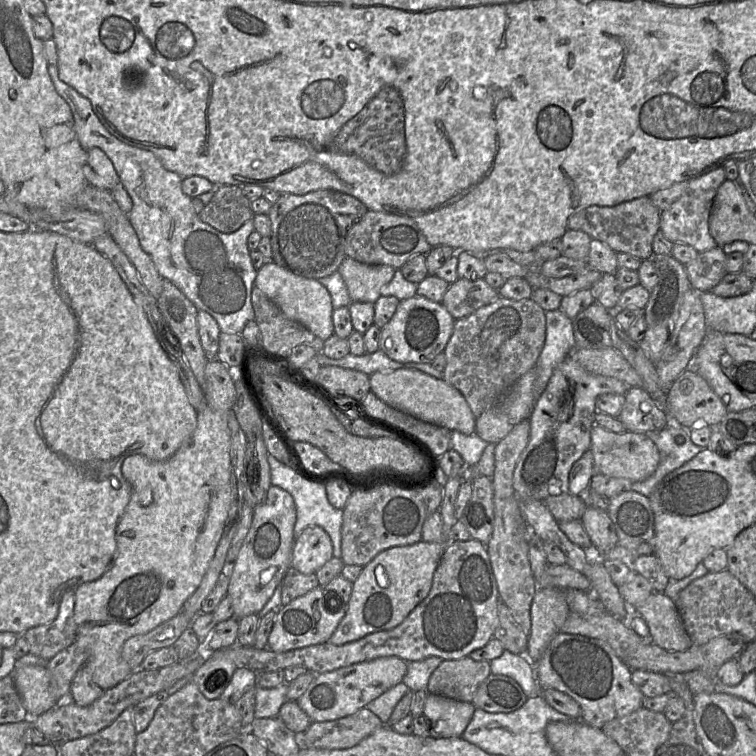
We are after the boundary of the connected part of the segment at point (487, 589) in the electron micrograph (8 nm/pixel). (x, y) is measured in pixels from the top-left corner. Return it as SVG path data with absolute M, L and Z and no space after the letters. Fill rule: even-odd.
M475 539L450 542L446 544L435 569L428 595L393 629L374 632L343 645L325 642L274 652L268 647L256 649L235 643L217 651L223 651L237 668L247 668L257 674L284 670L290 666L303 666L310 672L320 674L386 656L397 656L406 662L429 656L456 660L484 647L493 638L498 600L497 583L486 545Z

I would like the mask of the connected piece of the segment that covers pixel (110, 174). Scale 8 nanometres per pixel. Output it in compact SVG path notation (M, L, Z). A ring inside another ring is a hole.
M97 147L87 151L85 177L88 184L106 190L111 190L120 182L113 163L106 153Z

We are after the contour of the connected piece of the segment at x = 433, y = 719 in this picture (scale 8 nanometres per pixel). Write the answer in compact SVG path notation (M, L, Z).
M427 693L422 715L430 722L431 737L461 737L475 709L472 702Z

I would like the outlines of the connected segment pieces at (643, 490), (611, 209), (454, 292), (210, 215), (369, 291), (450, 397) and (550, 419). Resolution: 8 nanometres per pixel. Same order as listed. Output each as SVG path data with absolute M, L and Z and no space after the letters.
M669 417L669 423L665 428L659 432L647 434L659 450L660 461L654 473L643 481L633 482L631 490L649 497L667 474L680 468L705 449L691 441L690 432L691 428Z
M648 196L625 201L614 206L589 206L568 217L567 230L580 230L591 239L605 243L614 252L627 253L640 260L650 259L653 255L652 241L660 230L661 211Z
M459 278L449 285L441 304L457 320L492 303L498 297L498 290L491 287L484 279L474 281Z
M237 185L216 186L199 218L222 233L233 233L253 218L249 201Z
M345 257L338 268L351 302L374 303L381 288L389 283L396 269L388 265L368 265Z
M416 369L379 371L370 375L370 391L387 405L424 422L465 435L474 433L476 417L464 396L442 379Z
M565 358L554 369L545 390L535 400L528 417L529 441L522 452L513 473L513 488L519 501L544 501L549 496L569 492L569 473L573 464L589 449L590 434L594 425L596 399L601 394L625 395L628 386L613 377L594 374L584 370L578 363Z

